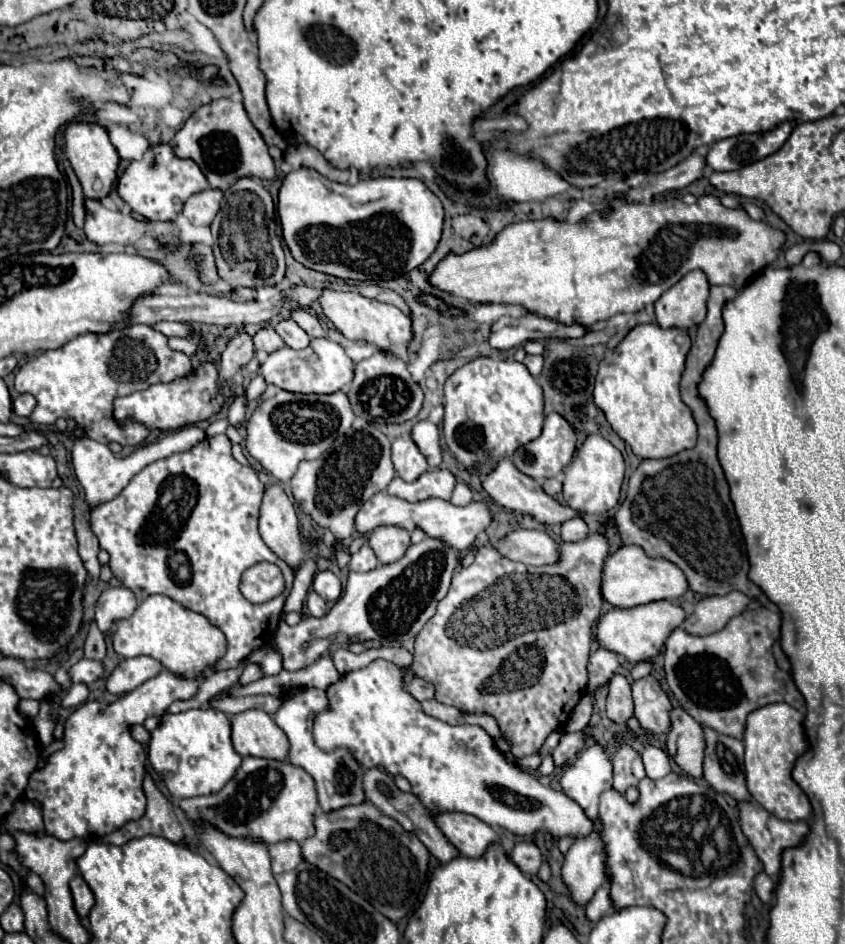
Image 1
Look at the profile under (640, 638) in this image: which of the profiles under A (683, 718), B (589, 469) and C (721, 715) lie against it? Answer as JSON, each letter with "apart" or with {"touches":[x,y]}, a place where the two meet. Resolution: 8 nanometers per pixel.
{"A":"apart","B":"apart","C":{"touches":[669,635]}}

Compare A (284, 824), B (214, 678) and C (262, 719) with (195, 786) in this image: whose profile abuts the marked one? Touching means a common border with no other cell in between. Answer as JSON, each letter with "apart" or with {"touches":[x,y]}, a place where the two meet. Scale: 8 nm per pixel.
{"A":{"touches":[219,789]},"B":{"touches":[182,711]},"C":{"touches":[231,739]}}

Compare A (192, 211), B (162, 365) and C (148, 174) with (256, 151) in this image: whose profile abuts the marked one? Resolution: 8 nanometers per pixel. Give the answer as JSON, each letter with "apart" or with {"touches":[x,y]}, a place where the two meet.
{"A":{"touches":[217,188]},"B":"apart","C":{"touches":[190,159]}}

